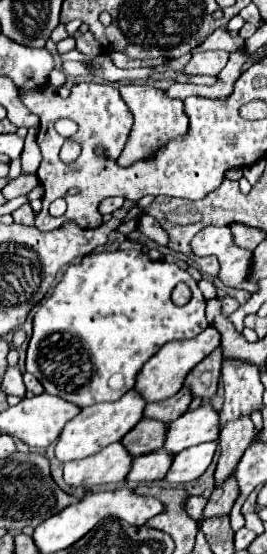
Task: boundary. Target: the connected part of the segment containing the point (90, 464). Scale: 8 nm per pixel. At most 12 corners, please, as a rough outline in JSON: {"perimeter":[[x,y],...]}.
{"perimeter":[[121,443],[65,463],[71,487],[125,479],[131,457]]}

